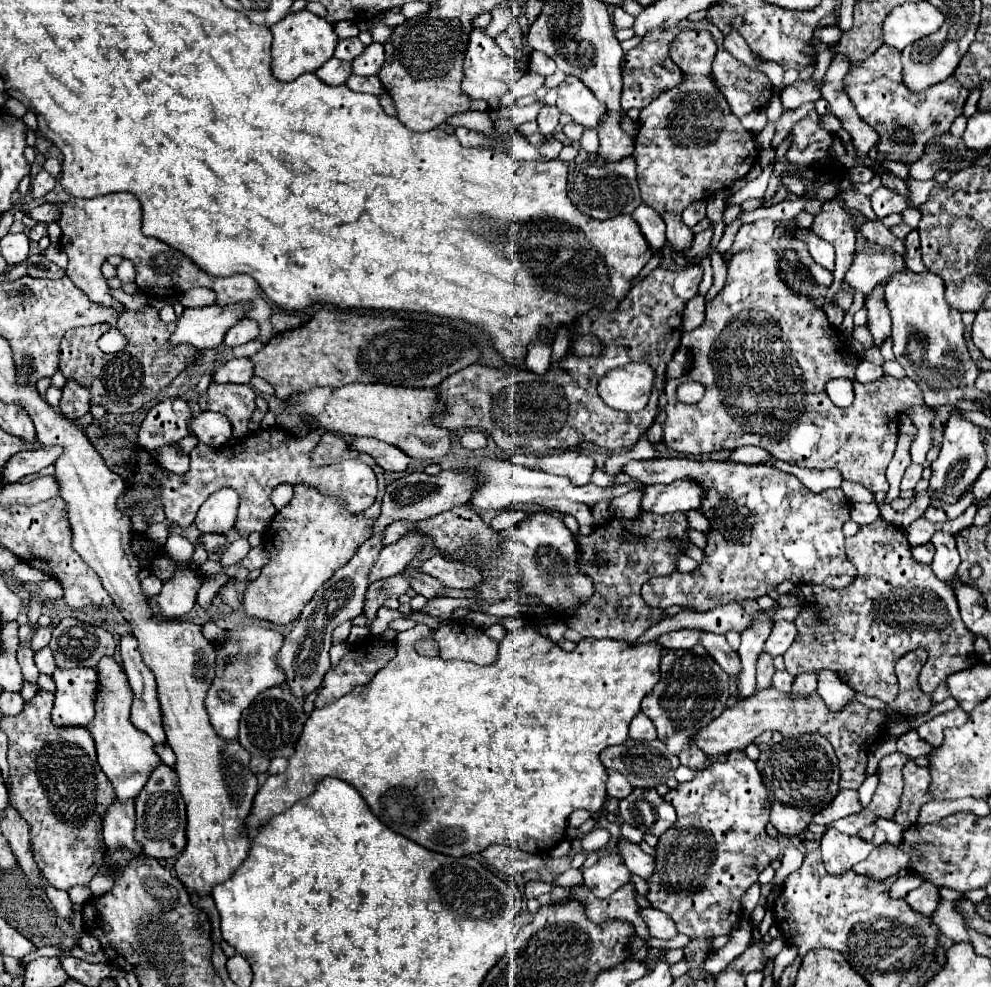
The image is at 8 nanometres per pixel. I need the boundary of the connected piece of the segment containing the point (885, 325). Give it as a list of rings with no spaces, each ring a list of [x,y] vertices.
[[[874,290],[874,294],[870,294],[864,302],[868,308],[868,330],[874,338],[874,348],[880,348],[890,336],[890,314],[886,314],[886,304],[878,290]]]

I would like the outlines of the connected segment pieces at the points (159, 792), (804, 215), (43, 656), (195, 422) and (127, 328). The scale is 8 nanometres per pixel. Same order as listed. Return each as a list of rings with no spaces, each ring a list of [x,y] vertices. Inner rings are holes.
[[[160,764],[150,774],[142,794],[136,798],[136,834],[142,848],[152,858],[176,858],[186,846],[186,804],[178,788],[178,774]]]
[[[800,212],[798,216],[796,216],[796,224],[794,224],[794,228],[792,228],[792,232],[794,230],[812,230],[812,222],[814,222],[814,216],[812,214],[808,214],[808,212]]]
[[[48,648],[40,650],[38,654],[34,654],[34,660],[36,660],[36,666],[38,666],[40,674],[48,674],[48,676],[54,674],[56,664],[54,664],[54,656],[52,656],[52,652]]]
[[[200,412],[196,418],[192,418],[190,428],[202,444],[214,448],[224,446],[232,438],[230,420],[218,412]]]
[[[146,306],[140,312],[126,310],[116,322],[116,328],[124,334],[126,338],[126,348],[116,354],[104,354],[98,348],[98,340],[104,332],[108,332],[108,324],[94,324],[94,326],[82,326],[82,328],[72,328],[64,334],[62,344],[60,344],[60,372],[66,376],[66,380],[74,380],[82,384],[84,388],[90,390],[90,404],[92,406],[102,406],[108,414],[130,414],[152,402],[170,382],[186,370],[196,360],[196,350],[190,346],[166,346],[166,338],[170,336],[170,330],[174,324],[164,324],[158,318],[158,310],[152,306]]]

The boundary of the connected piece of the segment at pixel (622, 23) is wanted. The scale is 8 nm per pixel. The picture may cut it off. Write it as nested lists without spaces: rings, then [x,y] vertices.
[[[620,6],[614,8],[614,14],[612,14],[612,20],[614,20],[614,26],[620,30],[620,28],[632,28],[634,24],[634,16],[626,14]]]

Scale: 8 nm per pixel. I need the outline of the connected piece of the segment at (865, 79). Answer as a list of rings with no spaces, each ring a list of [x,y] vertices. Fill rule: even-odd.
[[[882,44],[866,62],[854,66],[846,74],[846,94],[850,96],[858,116],[866,120],[878,134],[880,140],[876,144],[876,150],[888,152],[888,160],[904,160],[912,166],[924,150],[924,144],[934,138],[934,134],[944,134],[950,130],[956,116],[962,114],[968,90],[954,78],[946,78],[944,82],[938,82],[936,86],[930,86],[924,92],[910,92],[904,84],[902,74],[902,54],[900,50],[894,50],[888,44]],[[906,128],[914,136],[912,146],[902,146],[894,142],[894,134]]]

